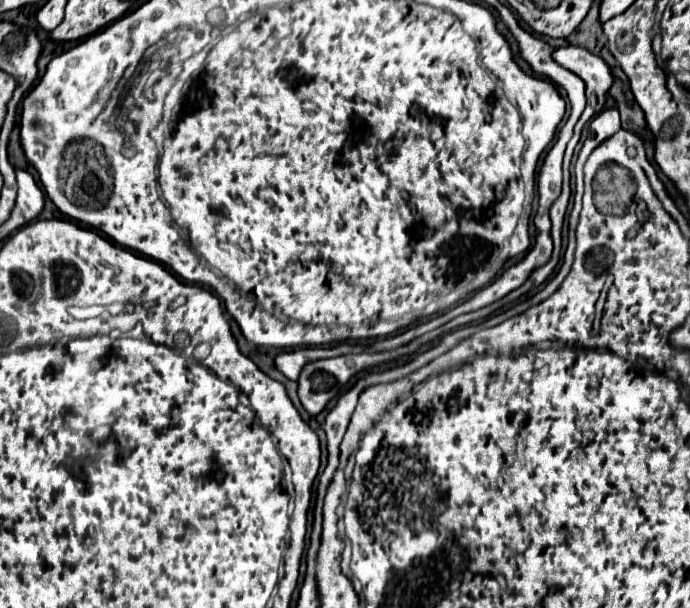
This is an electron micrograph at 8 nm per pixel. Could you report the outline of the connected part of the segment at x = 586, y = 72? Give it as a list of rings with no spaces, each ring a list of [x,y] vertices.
[[[561,47],[557,51],[553,51],[553,61],[559,63],[561,67],[565,67],[567,71],[575,73],[577,77],[583,79],[585,83],[585,95],[587,95],[587,107],[581,115],[581,119],[575,125],[575,139],[581,135],[583,125],[597,113],[603,111],[605,107],[605,95],[613,83],[613,75],[611,69],[607,67],[607,63],[589,53],[583,47]]]

